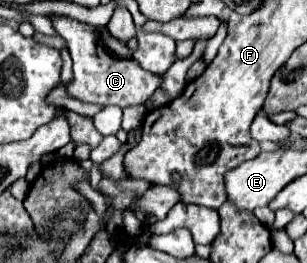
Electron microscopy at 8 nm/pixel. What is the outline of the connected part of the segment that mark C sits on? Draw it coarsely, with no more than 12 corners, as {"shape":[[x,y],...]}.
{"shape":[[53,18],[73,58],[63,84],[87,104],[133,106],[161,74],[115,58],[89,24]]}

